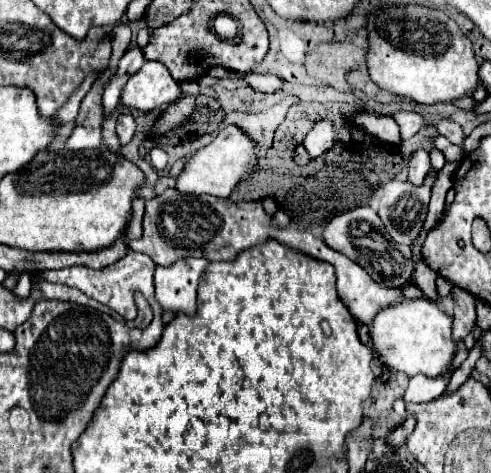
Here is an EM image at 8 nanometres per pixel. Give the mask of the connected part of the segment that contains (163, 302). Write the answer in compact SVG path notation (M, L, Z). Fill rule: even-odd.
M182 259L170 267L158 267L156 281L156 301L164 311L194 315L198 285L204 279L210 261L202 259Z

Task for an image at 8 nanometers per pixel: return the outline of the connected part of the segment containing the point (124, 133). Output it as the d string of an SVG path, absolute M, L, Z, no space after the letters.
M130 113L120 115L120 117L118 117L118 123L116 123L116 131L118 131L118 137L120 137L120 143L122 143L122 145L130 143L130 139L132 139L132 137L136 135L136 131L138 131L136 119L134 119Z

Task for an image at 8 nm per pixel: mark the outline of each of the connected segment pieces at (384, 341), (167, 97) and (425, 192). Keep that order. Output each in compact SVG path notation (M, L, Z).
M424 297L382 309L372 321L370 337L372 349L378 351L382 361L394 371L402 371L408 377L442 377L452 373L452 361L456 355L456 341L452 339L452 317Z
M146 61L122 89L122 103L140 111L152 111L174 103L182 95L182 87L156 61Z
M390 179L382 185L384 197L380 217L396 243L410 245L422 229L430 203L430 189L432 183L428 183L428 179L422 185L400 179Z

